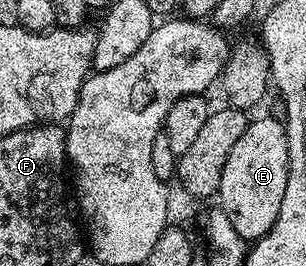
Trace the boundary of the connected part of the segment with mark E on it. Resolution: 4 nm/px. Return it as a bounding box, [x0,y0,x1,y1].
[218,118,288,240]

